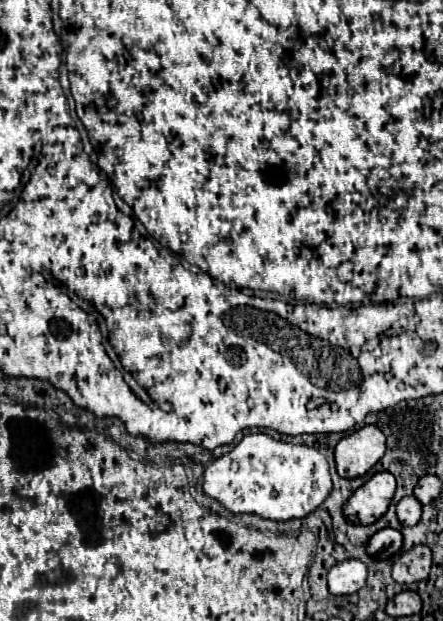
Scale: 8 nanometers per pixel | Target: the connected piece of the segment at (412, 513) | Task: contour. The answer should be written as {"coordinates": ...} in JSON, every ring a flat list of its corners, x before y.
{"coordinates":[[407,496,397,504,397,518,405,526,413,526,421,518,421,504,415,496]]}

